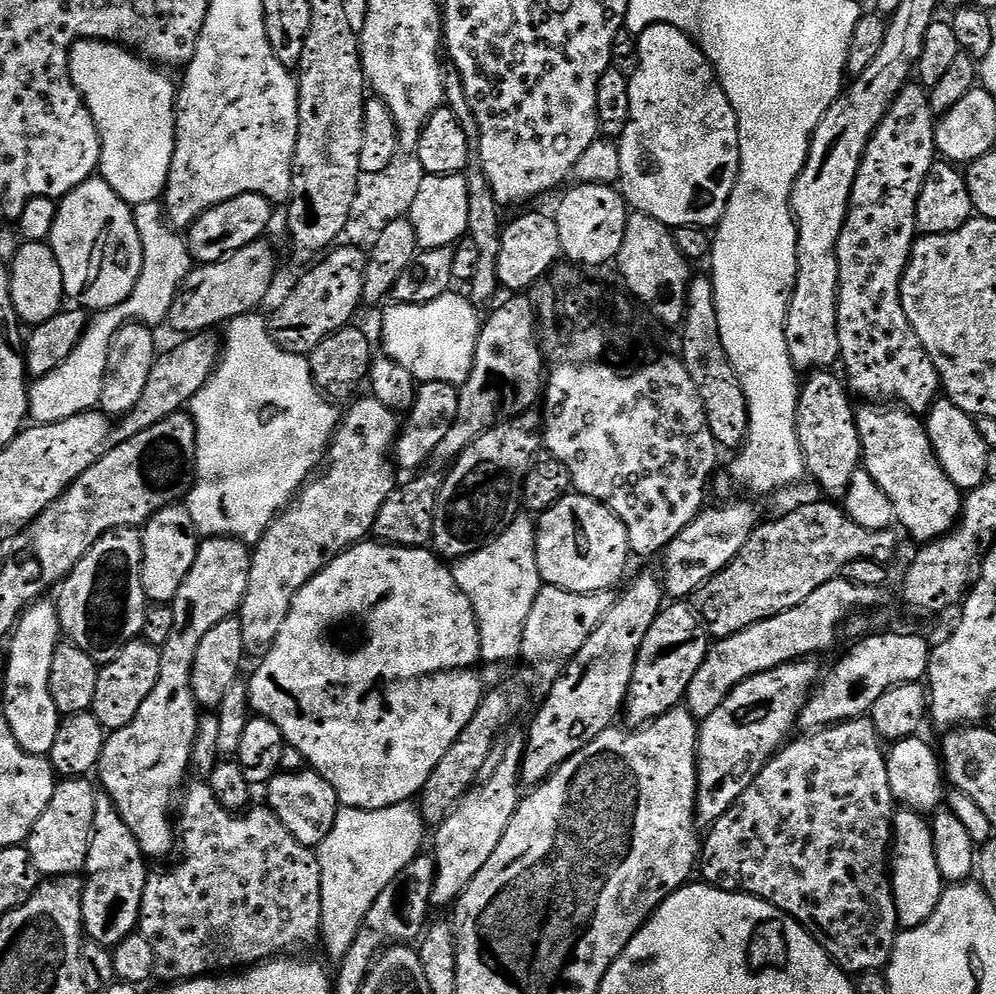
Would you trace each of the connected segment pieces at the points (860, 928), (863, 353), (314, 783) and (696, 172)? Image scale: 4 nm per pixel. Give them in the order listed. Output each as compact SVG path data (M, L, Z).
M868 718L844 720L841 724L830 724L827 728L808 730L800 735L804 736L798 737L797 740L789 739L772 759L763 765L764 769L761 767L747 781L744 793L732 803L730 810L726 810L726 814L718 817L707 829L708 837L705 840L703 837L702 851L698 856L698 872L699 875L705 876L701 877L713 888L728 890L738 886L739 891L773 904L779 912L799 922L826 950L826 954L836 963L837 968L842 968L849 974L875 972L887 965L898 935L896 907L892 901L892 881L889 876L894 801L890 780L886 778L885 753L875 748L878 737L872 729L871 719Z
M919 83L905 84L892 100L888 112L880 119L880 124L872 131L864 148L864 156L860 159L848 198L848 213L836 243L838 284L834 344L844 363L842 376L847 391L853 397L861 396L859 399L864 402L895 402L913 414L925 413L941 391L938 374L927 354L921 350L900 301L900 278L918 236L916 196L928 177L928 171L938 160L936 122L929 93Z
M311 770L280 772L268 781L266 791L267 807L272 809L278 822L294 839L311 849L323 842L338 811L336 791L332 789L330 782Z
M651 24L649 28L643 28L635 37L636 42L636 68L626 80L626 119L623 121L624 133L618 139L620 149L620 178L619 191L624 197L624 203L629 209L640 212L644 216L654 218L665 228L681 228L682 226L694 226L695 228L711 229L719 224L724 208L728 205L728 199L732 193L732 187L736 184L736 170L738 167L738 141L736 138L736 112L730 106L726 94L722 90L716 72L712 65L704 57L704 51L692 37L686 35L680 28L672 24Z

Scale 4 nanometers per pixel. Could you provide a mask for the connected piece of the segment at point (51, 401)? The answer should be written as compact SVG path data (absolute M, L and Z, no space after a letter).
M159 201L135 205L133 217L143 252L140 276L135 280L135 288L118 306L95 313L90 320L90 330L85 330L80 335L71 354L50 374L39 377L29 387L28 416L36 419L33 421L37 425L62 422L74 414L89 411L97 403L101 375L106 366L107 348L112 336L129 322L149 328L163 325L167 321L174 294L194 267L194 259L185 239L169 228L163 215L163 205Z

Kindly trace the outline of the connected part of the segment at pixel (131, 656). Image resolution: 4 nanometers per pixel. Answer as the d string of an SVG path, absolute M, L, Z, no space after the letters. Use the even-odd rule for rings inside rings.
M133 638L123 644L116 655L100 668L90 711L95 714L105 730L126 726L134 718L134 714L138 714L138 706L146 702L150 690L154 688L159 665L160 648L154 644L147 644L143 638Z

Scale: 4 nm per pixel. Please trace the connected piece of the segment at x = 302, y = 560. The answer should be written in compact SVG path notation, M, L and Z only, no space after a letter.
M371 394L365 395L365 400L355 400L347 405L348 413L345 416L343 413L342 419L331 434L330 443L326 448L324 473L305 483L296 493L292 503L273 517L268 528L251 549L248 585L238 613L242 642L249 653L260 654L269 647L280 629L280 623L283 622L289 605L292 604L292 594L314 574L320 572L337 552L344 552L353 544L361 543L371 533L374 518L382 502L386 502L388 495L398 487L398 479L396 480L395 474L392 473L394 466L390 461L390 451L398 434L397 413L378 402Z

